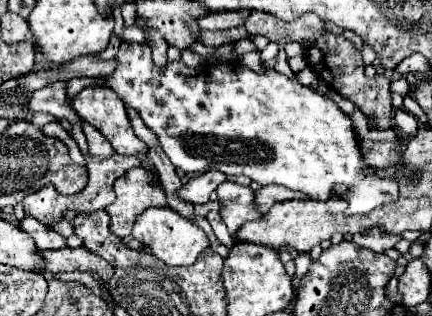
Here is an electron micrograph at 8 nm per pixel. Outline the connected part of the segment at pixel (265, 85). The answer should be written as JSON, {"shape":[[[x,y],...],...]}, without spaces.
{"shape":[[[134,42],[122,44],[116,60],[116,70],[110,76],[102,76],[104,86],[112,88],[126,106],[140,114],[144,124],[156,134],[166,156],[184,174],[200,174],[206,168],[214,168],[222,170],[226,176],[244,174],[260,186],[280,184],[316,200],[328,200],[330,192],[336,190],[338,196],[350,204],[354,214],[368,214],[376,206],[398,200],[398,184],[394,180],[364,174],[366,164],[358,150],[352,120],[342,114],[330,98],[316,94],[300,82],[292,82],[274,68],[254,72],[242,62],[188,68],[180,60],[158,68],[152,62],[150,46]]]}

